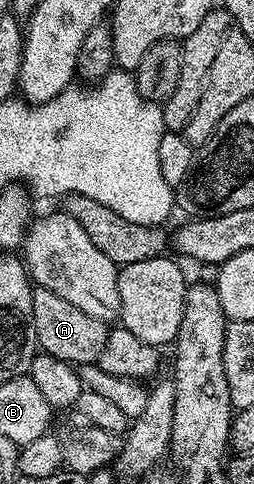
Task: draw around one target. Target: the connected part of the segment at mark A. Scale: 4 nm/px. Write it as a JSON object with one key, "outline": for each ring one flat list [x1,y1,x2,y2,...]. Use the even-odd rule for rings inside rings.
{"outline":[[40,287,33,290,31,315,35,319,35,335,40,352,49,353,55,359,67,361,74,367,91,365,99,359,99,355,103,351,103,343,107,343,110,331,110,326,106,322,91,319,91,315,79,311,79,307,71,307,71,303,67,303,67,299,59,299,59,295,55,295,55,291,47,291]]}

